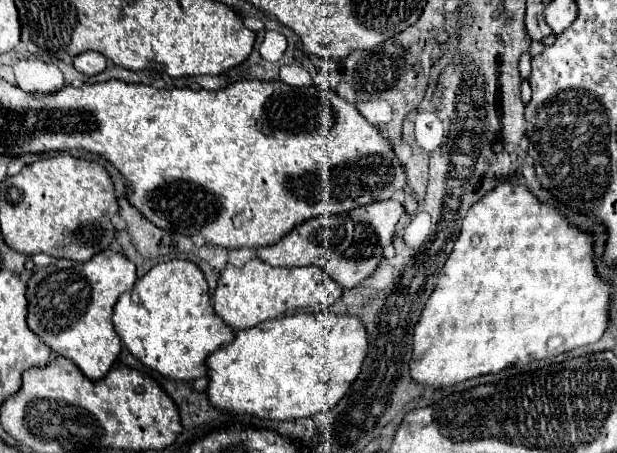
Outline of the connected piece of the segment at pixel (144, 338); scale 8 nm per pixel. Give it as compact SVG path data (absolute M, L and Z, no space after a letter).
M182 259L158 263L136 281L130 293L120 295L114 307L114 327L128 351L146 367L182 381L206 377L208 355L236 337L216 315L200 267Z

